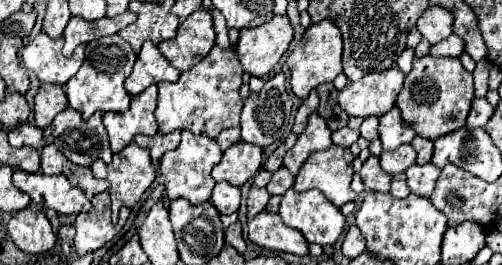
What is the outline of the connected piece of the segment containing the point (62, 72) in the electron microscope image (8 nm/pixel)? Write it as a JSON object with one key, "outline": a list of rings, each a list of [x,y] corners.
{"outline":[[[40,32],[24,50],[22,50],[22,62],[24,66],[38,76],[40,82],[50,84],[66,84],[82,66],[84,62],[84,44],[80,44],[72,56],[62,54],[64,40],[50,38],[44,32]]]}

